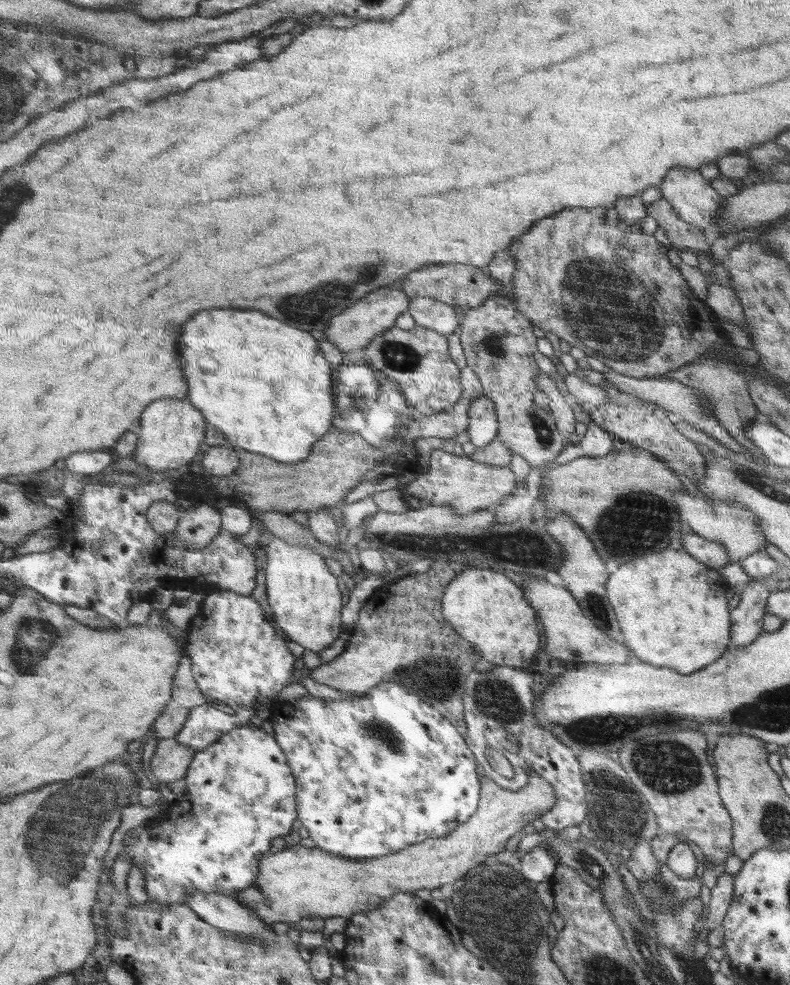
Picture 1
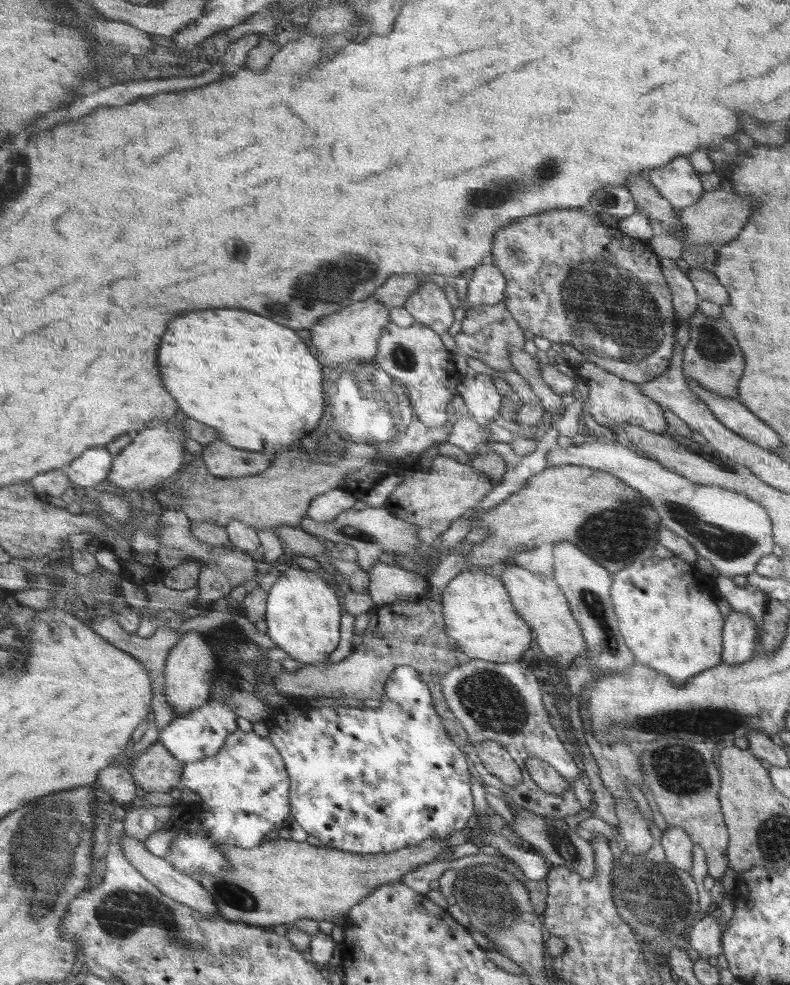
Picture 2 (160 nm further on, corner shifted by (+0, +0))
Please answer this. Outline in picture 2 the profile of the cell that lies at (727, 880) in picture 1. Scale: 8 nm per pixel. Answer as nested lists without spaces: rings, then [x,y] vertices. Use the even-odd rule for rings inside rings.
[[[719,910],[705,914],[688,933],[691,948],[699,952],[699,958],[714,960],[723,952],[721,947],[722,925],[719,920]]]

